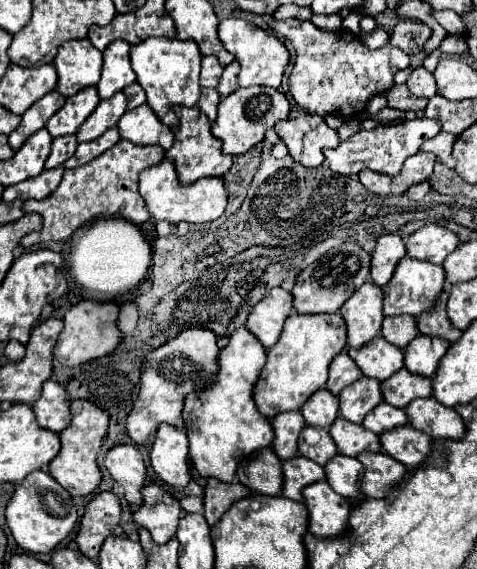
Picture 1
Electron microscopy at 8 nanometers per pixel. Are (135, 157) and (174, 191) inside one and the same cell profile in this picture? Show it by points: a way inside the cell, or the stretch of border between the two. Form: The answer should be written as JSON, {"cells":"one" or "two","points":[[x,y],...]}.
{"cells":"two","points":[[151,221],[145,201],[138,191],[140,173],[145,168],[158,164],[165,157]]}

